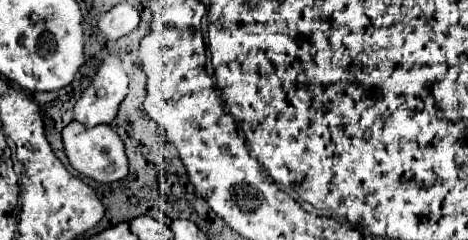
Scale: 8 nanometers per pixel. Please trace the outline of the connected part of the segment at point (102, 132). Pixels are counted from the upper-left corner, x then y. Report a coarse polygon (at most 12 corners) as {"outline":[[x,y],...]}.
{"outline":[[109,125],[63,129],[75,171],[113,183],[129,165],[121,137]]}

